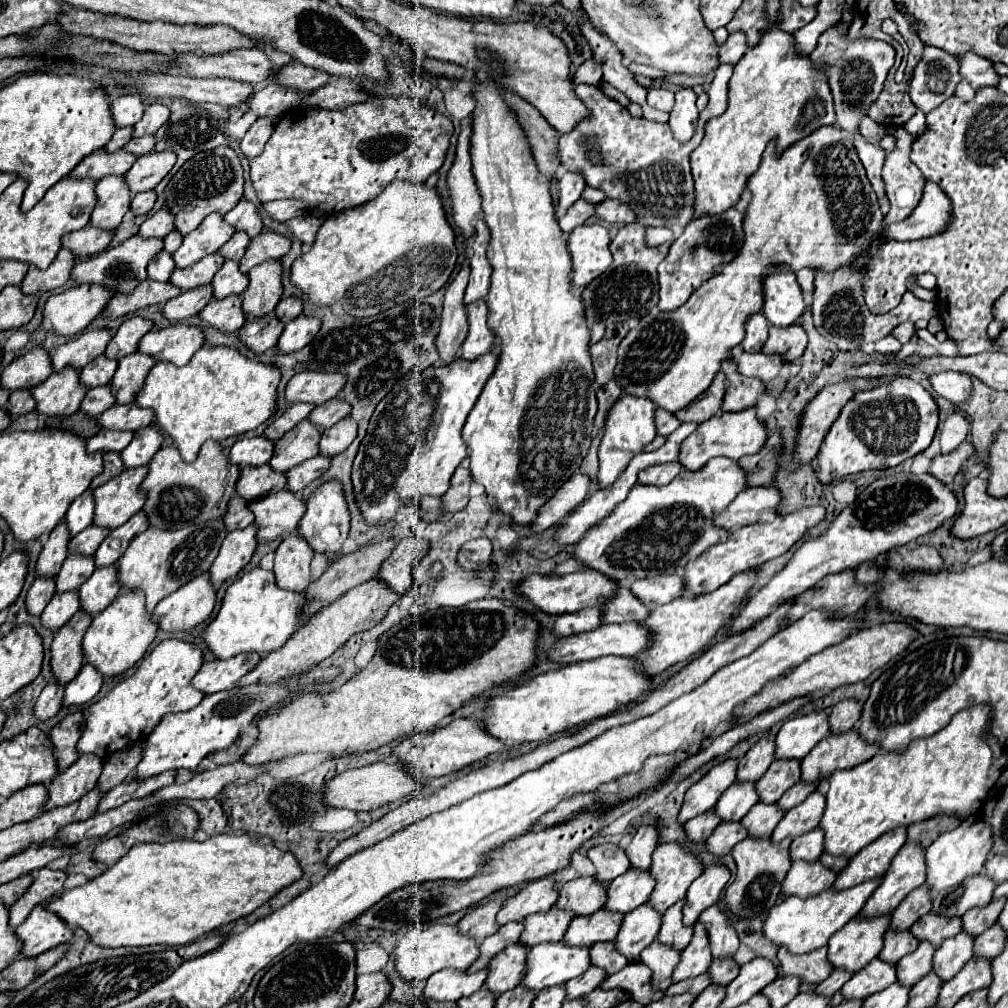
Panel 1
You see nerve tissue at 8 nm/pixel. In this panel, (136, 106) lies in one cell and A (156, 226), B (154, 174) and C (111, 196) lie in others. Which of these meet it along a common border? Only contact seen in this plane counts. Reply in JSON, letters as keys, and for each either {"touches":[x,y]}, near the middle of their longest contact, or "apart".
{"A":"apart","B":"apart","C":"apart"}

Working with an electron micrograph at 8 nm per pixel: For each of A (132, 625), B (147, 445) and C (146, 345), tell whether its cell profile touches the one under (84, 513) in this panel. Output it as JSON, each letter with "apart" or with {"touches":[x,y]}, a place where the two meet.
{"A":"apart","B":"apart","C":"apart"}

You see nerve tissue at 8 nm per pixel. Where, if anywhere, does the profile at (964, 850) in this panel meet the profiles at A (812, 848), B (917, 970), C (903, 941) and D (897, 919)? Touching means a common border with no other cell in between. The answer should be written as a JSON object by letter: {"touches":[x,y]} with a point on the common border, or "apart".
{"A":"apart","B":"apart","C":"apart","D":{"touches":[928,889]}}

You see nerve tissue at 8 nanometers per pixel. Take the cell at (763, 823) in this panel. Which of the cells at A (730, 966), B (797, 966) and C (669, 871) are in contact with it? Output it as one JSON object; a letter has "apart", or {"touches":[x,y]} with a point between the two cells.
{"A":"apart","B":"apart","C":"apart"}

